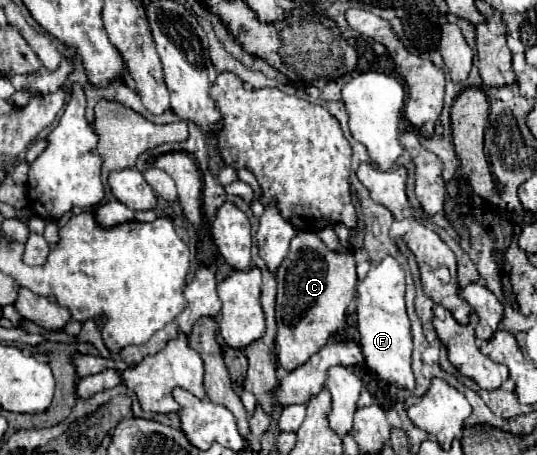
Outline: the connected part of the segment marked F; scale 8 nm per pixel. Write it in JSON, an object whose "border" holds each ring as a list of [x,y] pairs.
{"border":[[[386,257],[372,265],[366,279],[360,281],[356,289],[356,325],[366,365],[388,385],[414,391],[414,375],[410,369],[412,337],[404,305],[404,291],[404,269],[394,257]]]}

